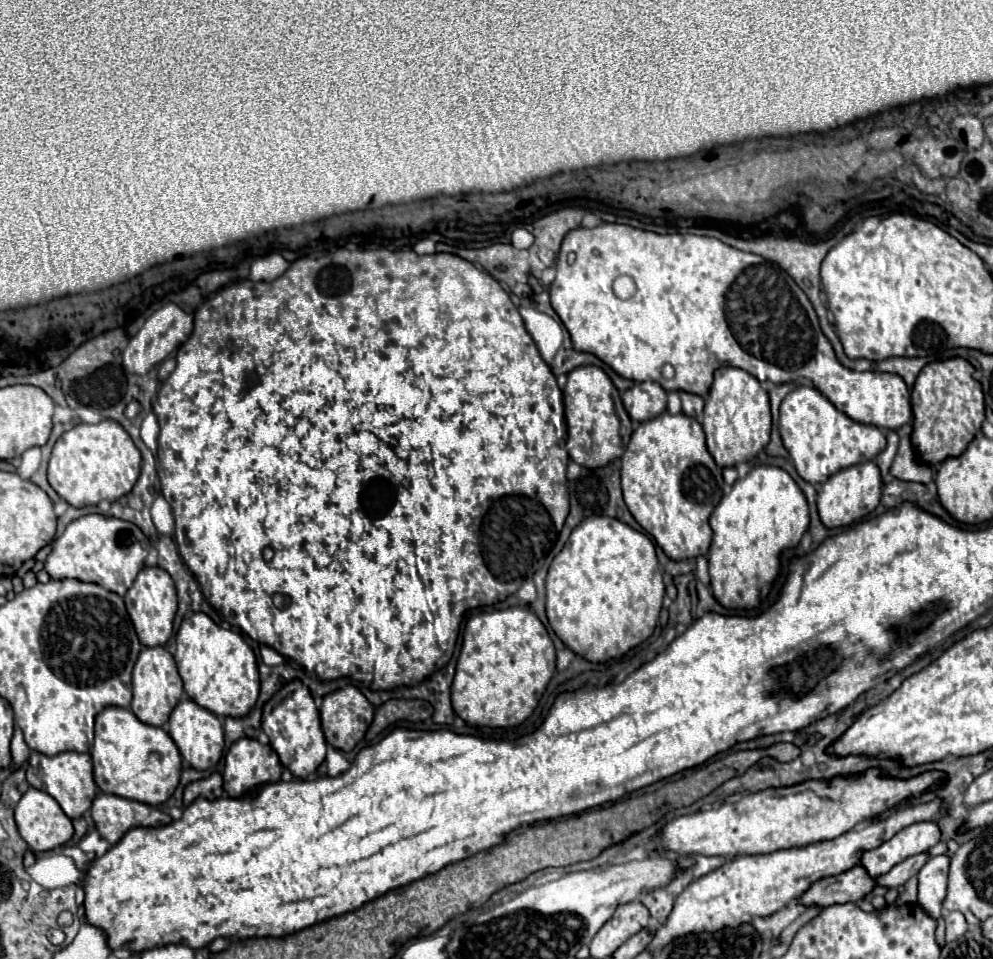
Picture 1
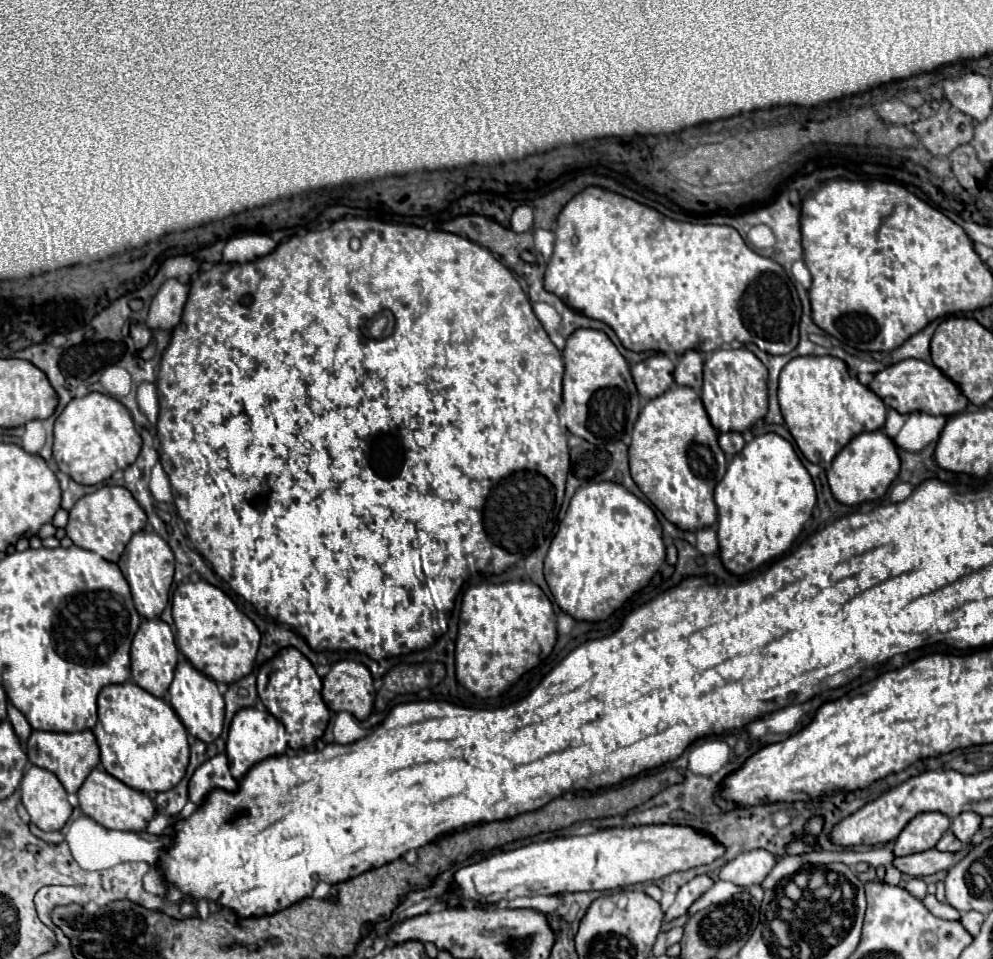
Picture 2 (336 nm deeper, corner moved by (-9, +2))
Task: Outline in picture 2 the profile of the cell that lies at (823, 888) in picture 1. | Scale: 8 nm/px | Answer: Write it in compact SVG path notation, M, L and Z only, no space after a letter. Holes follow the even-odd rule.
M965 845L961 851L955 851L955 853L929 849L929 851L921 851L915 855L897 857L893 861L893 865L909 877L925 877L925 875L933 875L937 871L945 871L953 863L959 863L971 849L973 849L973 845Z

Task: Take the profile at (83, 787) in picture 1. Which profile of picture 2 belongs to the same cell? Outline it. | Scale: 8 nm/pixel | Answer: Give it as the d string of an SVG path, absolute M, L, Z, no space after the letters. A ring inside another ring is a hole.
M31 731L25 743L29 761L37 767L49 769L57 775L67 793L77 793L81 783L87 779L93 767L99 765L99 747L93 731L75 731L75 733L55 733L55 731Z

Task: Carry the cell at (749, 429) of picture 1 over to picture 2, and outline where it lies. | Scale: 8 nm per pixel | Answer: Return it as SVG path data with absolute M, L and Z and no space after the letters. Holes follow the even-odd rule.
M745 347L717 349L703 363L703 393L707 415L721 433L745 431L767 413L767 367Z

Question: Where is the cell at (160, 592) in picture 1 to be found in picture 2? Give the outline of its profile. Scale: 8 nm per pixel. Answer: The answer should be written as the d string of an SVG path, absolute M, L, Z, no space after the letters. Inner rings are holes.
M139 531L127 543L117 565L123 571L129 587L131 587L133 603L135 603L135 609L139 611L139 615L145 619L157 619L169 601L169 587L173 583L175 557L173 557L171 547L157 533Z

